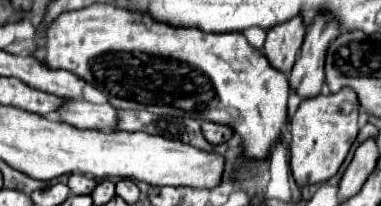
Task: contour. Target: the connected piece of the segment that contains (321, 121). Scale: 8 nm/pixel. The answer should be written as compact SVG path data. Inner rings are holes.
M343 88L337 94L319 94L301 102L291 118L291 174L299 186L319 184L337 174L357 138L359 104L353 90Z

